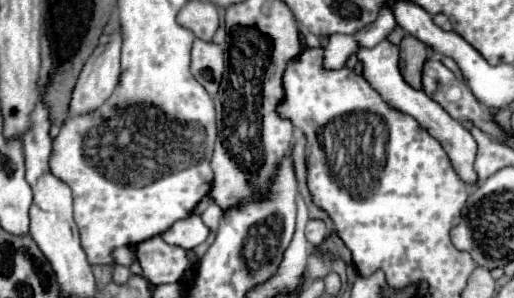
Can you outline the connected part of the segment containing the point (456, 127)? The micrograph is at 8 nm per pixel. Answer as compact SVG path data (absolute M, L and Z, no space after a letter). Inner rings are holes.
M389 40L379 42L375 48L365 48L359 50L357 54L359 62L363 64L363 76L369 82L371 88L375 88L381 98L389 104L389 108L409 114L413 116L421 128L425 128L433 138L437 138L443 146L443 150L447 152L451 166L455 168L455 172L459 174L459 178L467 184L477 184L477 172L473 168L475 162L475 154L477 154L477 142L473 140L471 132L455 118L451 118L437 102L433 102L423 90L413 90L399 74L399 48L395 44L391 44Z

